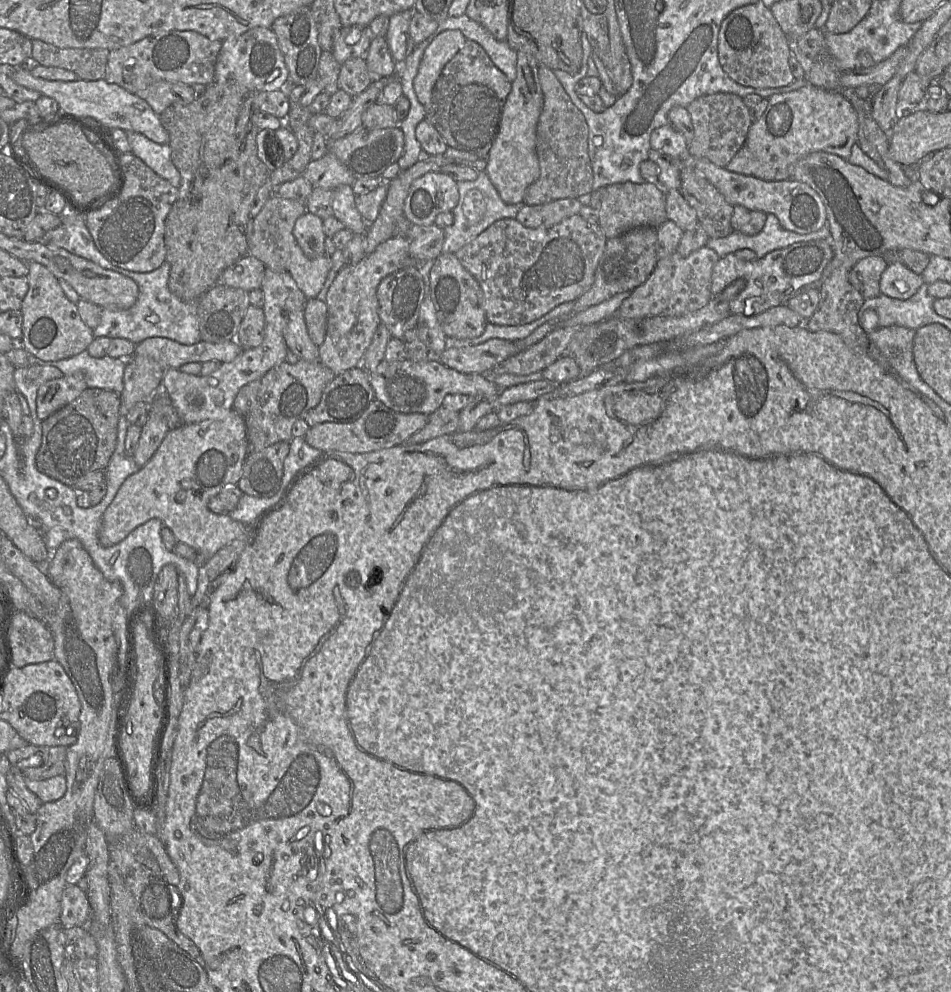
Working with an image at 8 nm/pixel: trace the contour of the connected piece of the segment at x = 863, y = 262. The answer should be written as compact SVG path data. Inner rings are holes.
M869 256L858 261L849 271L850 284L869 299L880 295L880 278L888 263L882 256Z

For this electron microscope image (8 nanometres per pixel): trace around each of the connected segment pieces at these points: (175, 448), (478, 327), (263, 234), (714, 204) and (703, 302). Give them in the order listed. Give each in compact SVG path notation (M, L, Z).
M232 409L222 419L206 420L199 423L184 423L175 429L169 430L169 432L166 434L165 438L163 439L162 443L160 444L155 454L151 457L151 459L146 463L145 466L140 468L136 473L130 475L125 479L125 481L117 491L111 504L104 511L102 515L100 530L98 533L98 539L100 544L104 547L113 546L124 540L128 536L128 534L138 526L144 524L150 519L157 518L163 523L164 526L168 527L172 531L178 543L180 542L187 544L198 553L199 555L198 563L201 563L203 560L210 558L217 551L219 551L221 548L223 548L233 540L246 535L251 535L253 526L247 526L241 522L235 521L226 513L215 514L211 512L207 507L207 503L210 498L217 496L220 491L227 487L237 486L237 483L242 474L243 464L247 455L248 455L248 441L246 424L243 417L234 409Z
M441 253L434 259L429 272L429 283L437 319L447 337L473 339L483 334L486 326L484 293L454 253Z
M273 193L253 220L253 230L248 241L248 254L256 257L266 268L275 272L288 271L288 260L293 247L297 245L293 234L294 225L306 211L305 204L281 198Z
M686 155L683 161L679 191L696 210L699 223L712 239L730 235L734 231L731 226L734 206L693 167L689 155Z
M707 245L683 257L677 251L657 259L648 279L635 288L616 312L621 318L639 319L651 316L679 317L705 307L712 299L711 278L717 253Z

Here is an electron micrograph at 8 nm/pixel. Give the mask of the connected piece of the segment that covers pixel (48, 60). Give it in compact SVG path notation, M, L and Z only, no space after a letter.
M32 39L32 55L40 65L64 68L74 72L79 79L95 81L105 79L109 50L105 48L59 48L38 39Z

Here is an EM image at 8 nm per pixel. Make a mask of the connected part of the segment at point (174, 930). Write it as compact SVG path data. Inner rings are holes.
M136 827L123 835L106 836L106 839L111 866L122 875L146 925L162 931L204 967L204 959L199 948L190 938L182 934L176 925L182 906L182 897L177 888L180 874L163 842L158 836L145 833Z

